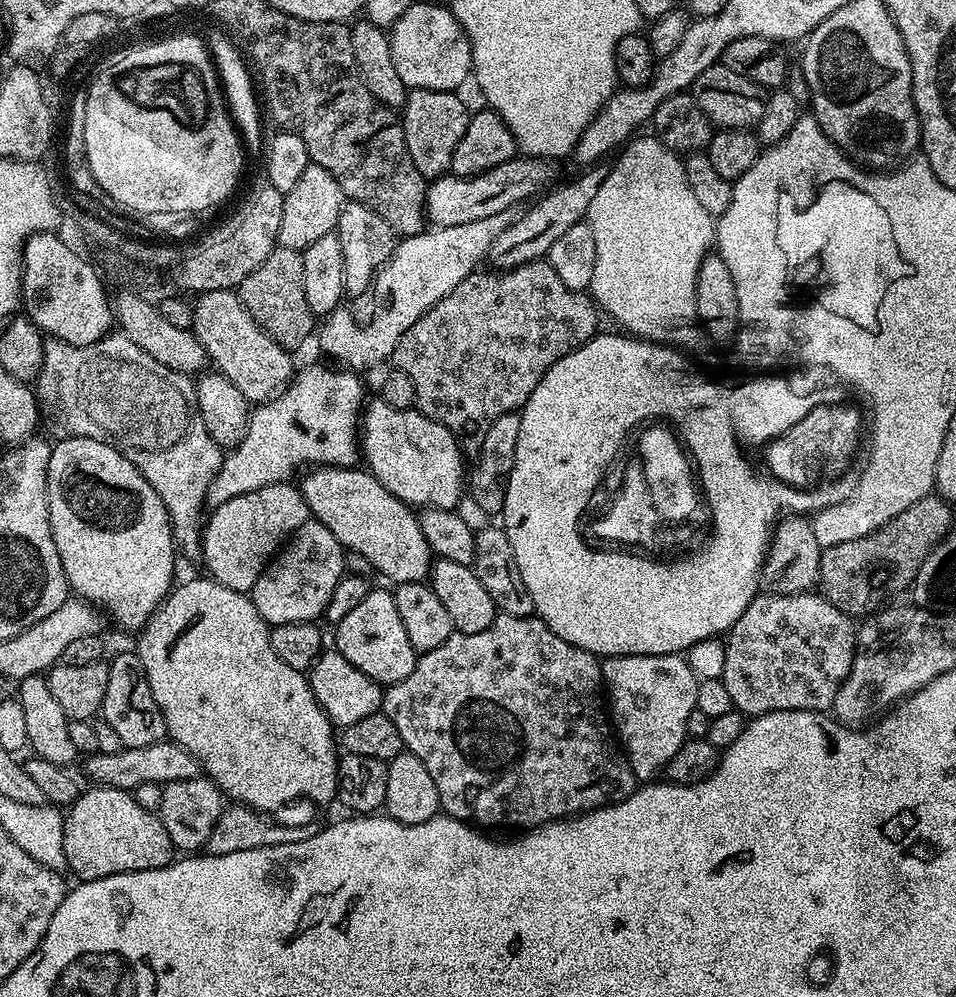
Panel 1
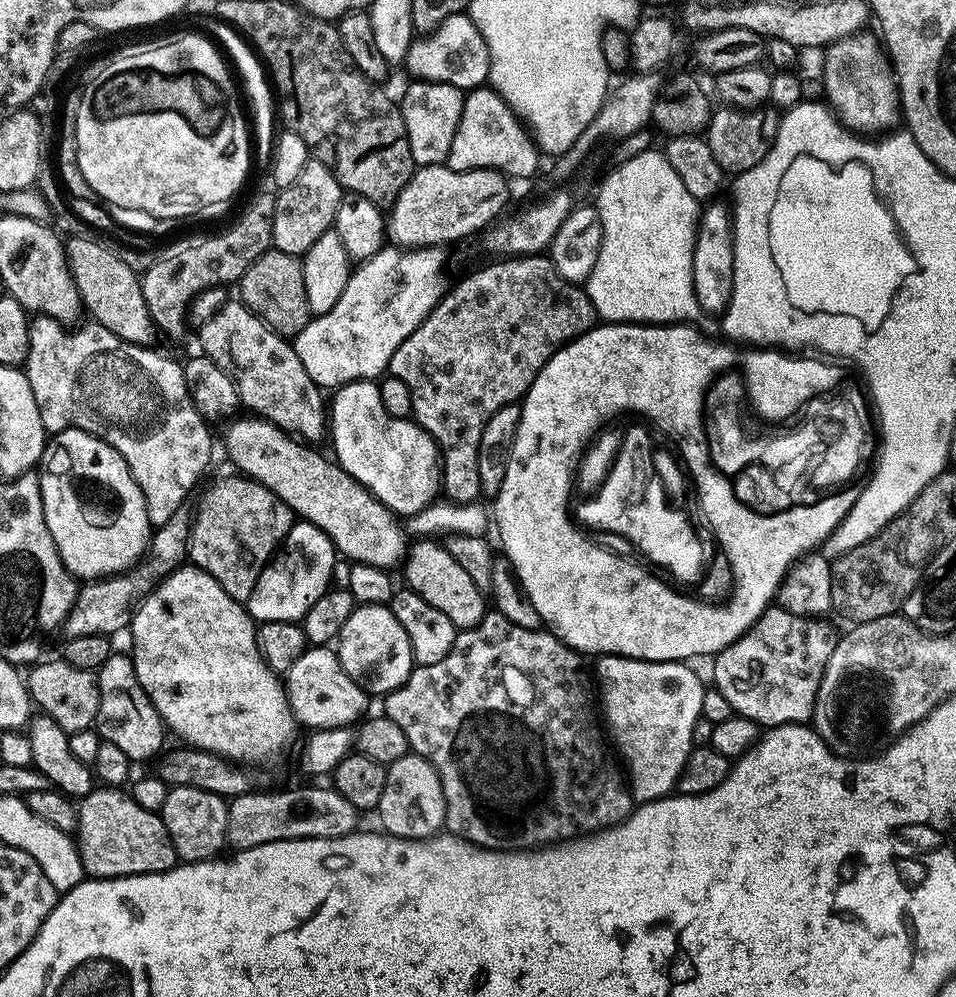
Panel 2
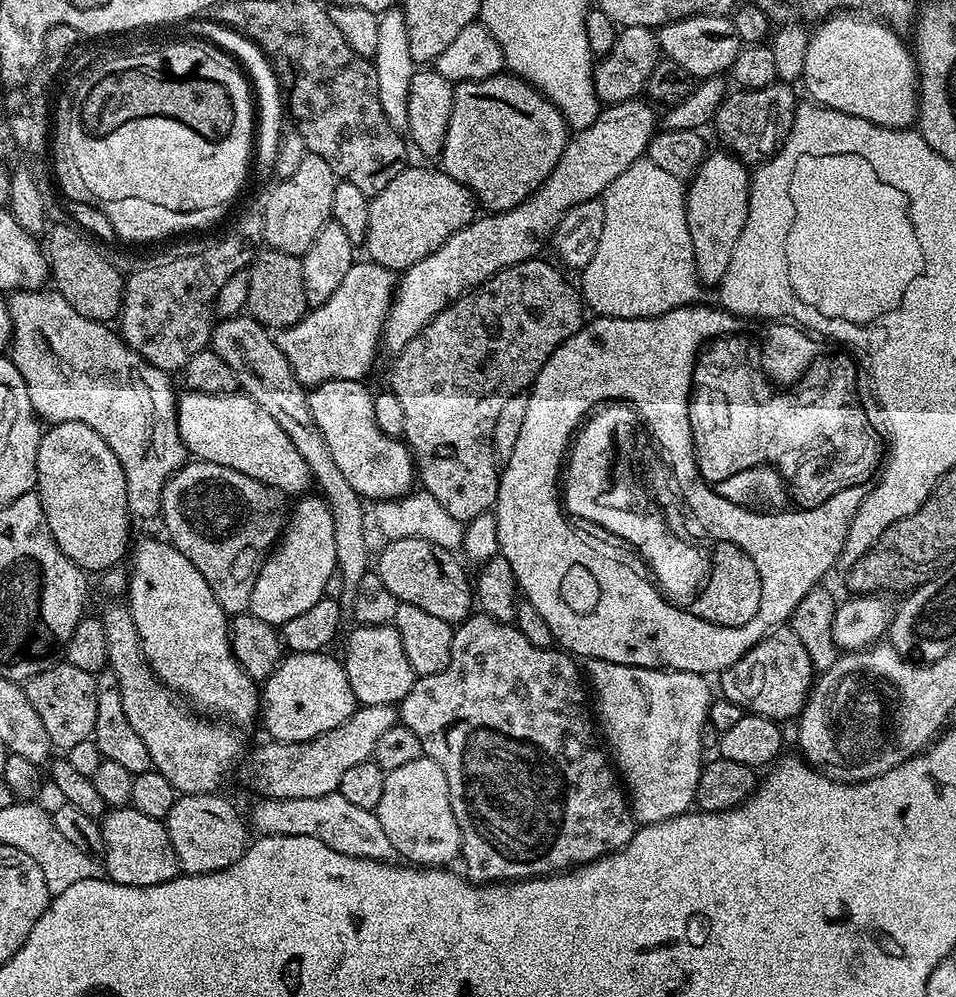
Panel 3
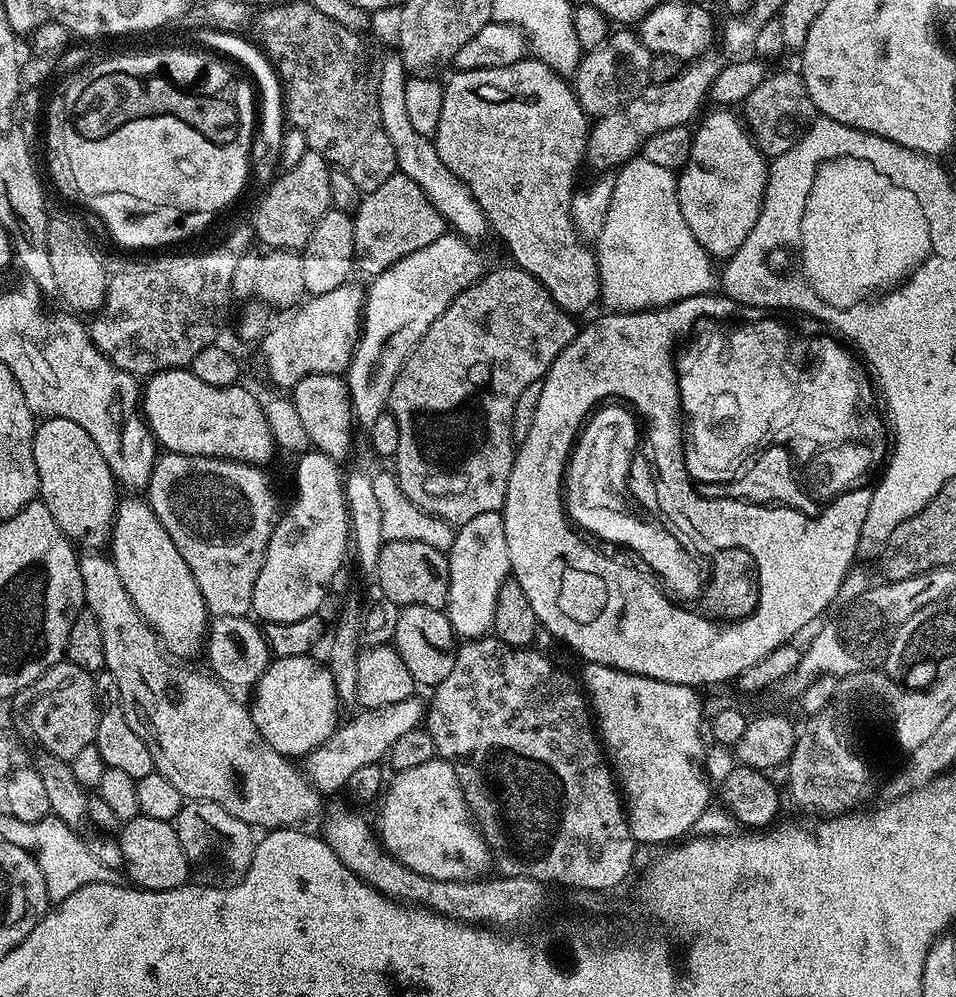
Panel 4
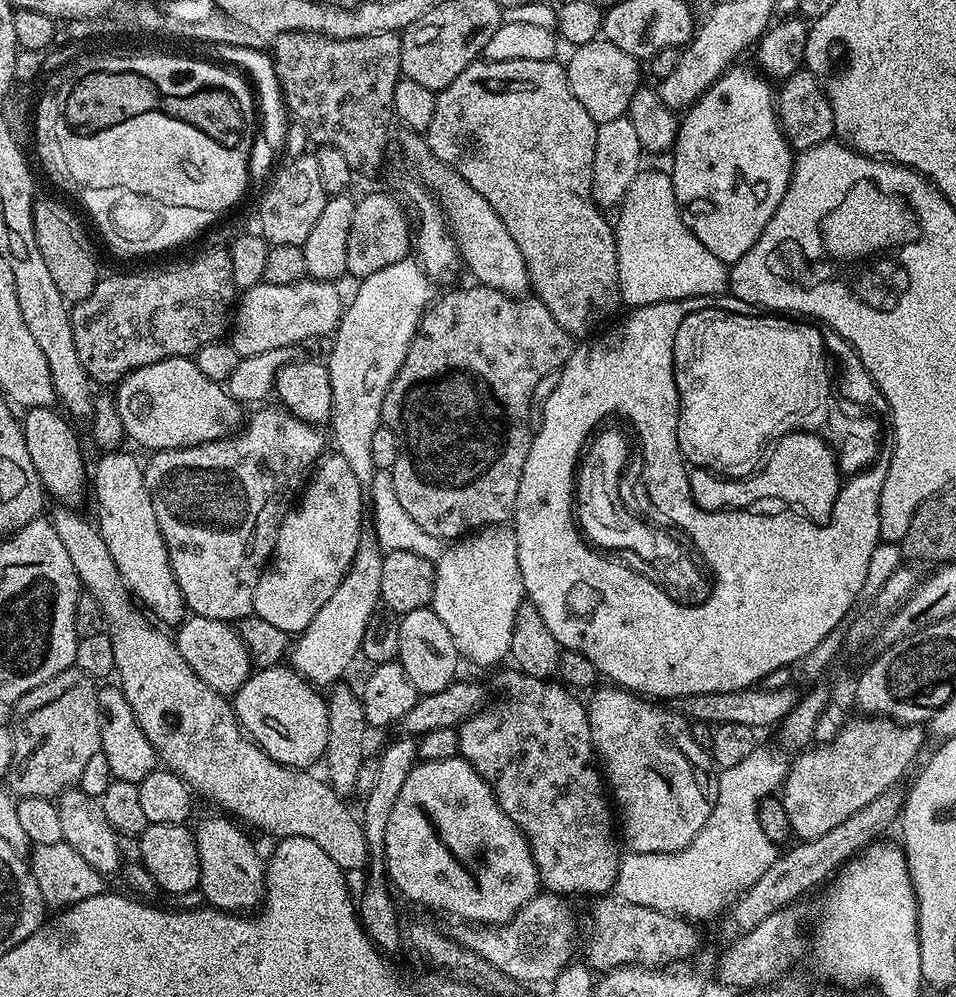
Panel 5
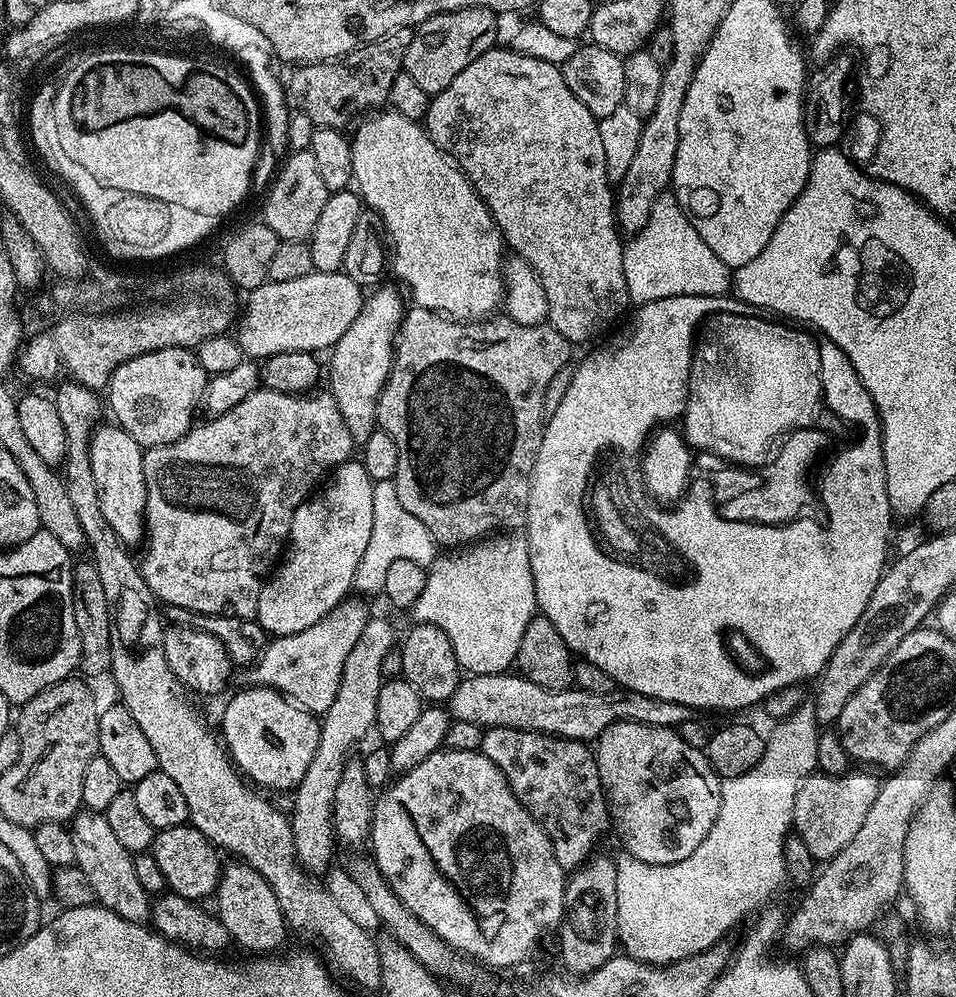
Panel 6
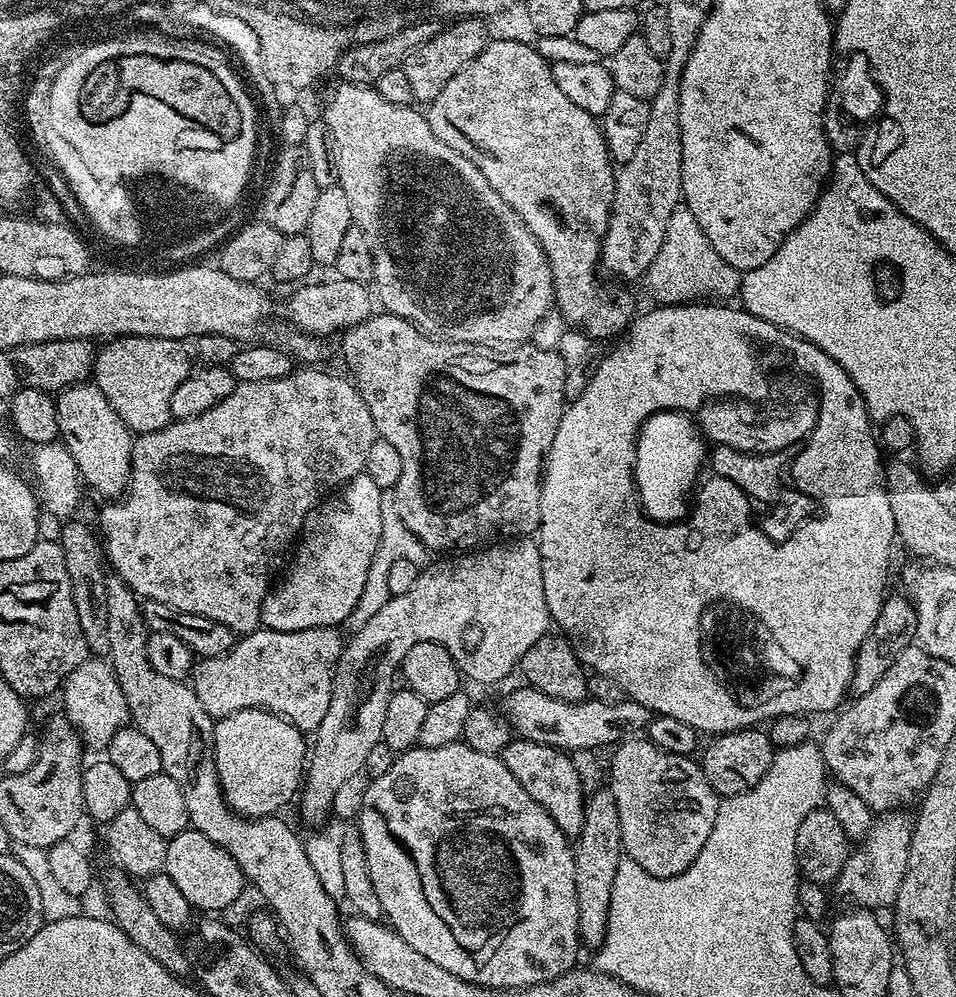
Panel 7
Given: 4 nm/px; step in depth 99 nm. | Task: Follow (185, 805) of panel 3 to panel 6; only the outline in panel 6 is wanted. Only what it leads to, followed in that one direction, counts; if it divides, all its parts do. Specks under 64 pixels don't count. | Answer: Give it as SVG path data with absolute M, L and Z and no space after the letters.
M228 863L223 865L220 882L216 885L214 893L217 908L215 911L220 917L222 926L226 926L229 937L235 943L237 940L246 951L252 952L248 954L279 953L281 951L279 948L284 944L286 925L270 882L266 882L266 878L262 878L262 874L258 874L258 870L254 870L249 864Z

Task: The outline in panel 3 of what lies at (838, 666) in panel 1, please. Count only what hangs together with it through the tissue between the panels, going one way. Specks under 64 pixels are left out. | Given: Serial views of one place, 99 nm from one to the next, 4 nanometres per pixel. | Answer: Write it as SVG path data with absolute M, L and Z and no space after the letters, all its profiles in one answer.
M781 626L764 636L738 662L725 668L719 675L718 680L720 680L723 699L734 702L735 705L738 705L745 711L769 717L777 722L785 722L784 720L788 718L795 719L801 709L804 708L815 676L815 670L811 664L808 652L804 648L804 644L800 642L800 639L790 627Z

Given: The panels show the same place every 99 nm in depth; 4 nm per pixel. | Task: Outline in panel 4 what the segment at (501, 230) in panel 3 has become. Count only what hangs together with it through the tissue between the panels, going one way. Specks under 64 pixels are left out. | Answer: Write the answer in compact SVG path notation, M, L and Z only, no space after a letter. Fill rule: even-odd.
M705 54L697 60L685 63L680 73L670 78L670 82L649 83L648 87L642 90L642 94L635 96L623 108L599 117L591 125L588 134L587 163L600 168L596 170L615 169L637 155L654 134L691 125L701 115L700 103L709 99L712 83L725 65L723 59L719 60L712 55ZM455 234L439 236L430 246L406 254L394 262L367 285L364 293L364 311L360 325L360 339L356 352L348 363L346 383L352 403L352 414L357 425L367 426L388 407L390 390L409 354L430 330L430 326L471 284L486 271L482 257L476 253L475 243Z

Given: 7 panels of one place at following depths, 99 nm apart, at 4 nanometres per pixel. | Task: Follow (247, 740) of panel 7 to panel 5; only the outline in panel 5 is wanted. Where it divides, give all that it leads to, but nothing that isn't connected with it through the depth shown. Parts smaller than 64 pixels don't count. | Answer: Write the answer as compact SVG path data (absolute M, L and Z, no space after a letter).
M277 666L253 671L246 683L235 692L234 707L240 727L274 762L284 764L287 768L308 770L313 767L311 764L318 763L319 765L325 759L328 734L328 702L322 695L321 689L309 683L303 676L299 676L295 668Z

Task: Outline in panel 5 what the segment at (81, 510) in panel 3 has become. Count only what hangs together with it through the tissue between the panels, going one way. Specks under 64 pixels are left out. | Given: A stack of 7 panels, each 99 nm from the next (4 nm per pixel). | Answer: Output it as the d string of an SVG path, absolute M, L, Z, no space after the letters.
M55 407L30 408L23 413L22 427L26 438L26 450L30 453L30 462L34 462L34 470L38 470L38 478L44 483L45 493L49 497L57 496L60 502L76 502L84 492L84 458L80 450L80 440L76 432L56 413Z

